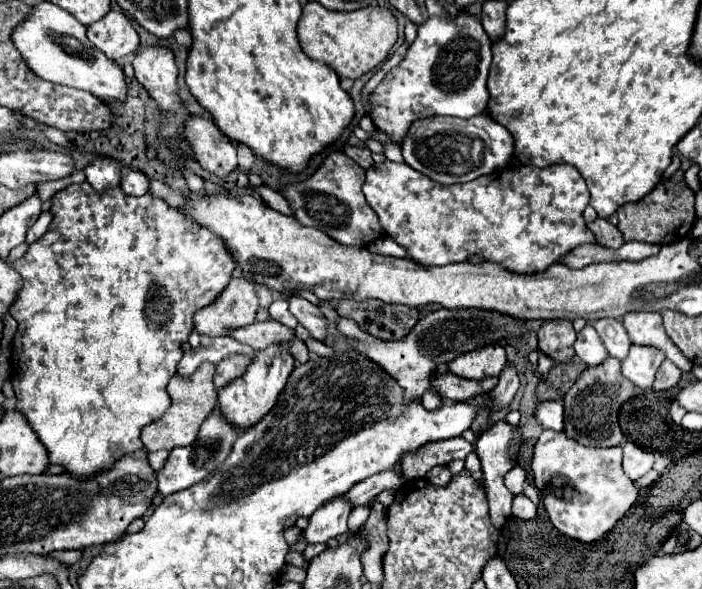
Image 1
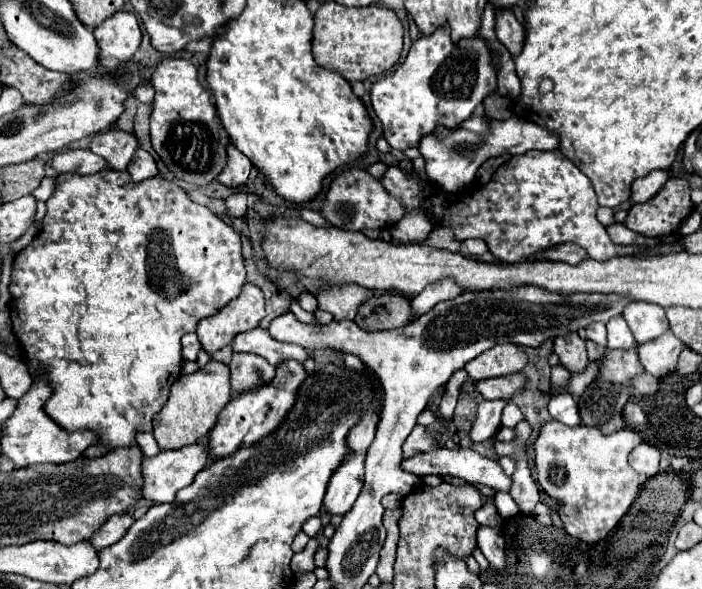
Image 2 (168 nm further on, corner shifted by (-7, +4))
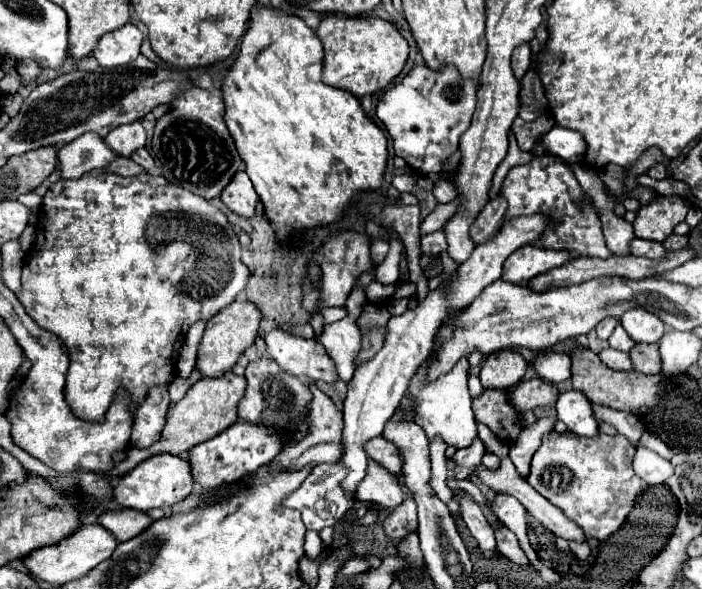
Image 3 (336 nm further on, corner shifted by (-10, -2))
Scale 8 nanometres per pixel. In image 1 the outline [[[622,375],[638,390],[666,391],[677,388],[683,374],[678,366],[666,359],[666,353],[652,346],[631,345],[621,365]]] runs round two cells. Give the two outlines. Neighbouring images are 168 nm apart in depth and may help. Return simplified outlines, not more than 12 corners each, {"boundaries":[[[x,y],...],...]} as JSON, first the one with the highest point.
{"boundaries":[[[631,345],[622,375],[638,390],[653,389],[666,353]],[[670,360],[658,368],[653,389],[677,388],[682,376]]]}

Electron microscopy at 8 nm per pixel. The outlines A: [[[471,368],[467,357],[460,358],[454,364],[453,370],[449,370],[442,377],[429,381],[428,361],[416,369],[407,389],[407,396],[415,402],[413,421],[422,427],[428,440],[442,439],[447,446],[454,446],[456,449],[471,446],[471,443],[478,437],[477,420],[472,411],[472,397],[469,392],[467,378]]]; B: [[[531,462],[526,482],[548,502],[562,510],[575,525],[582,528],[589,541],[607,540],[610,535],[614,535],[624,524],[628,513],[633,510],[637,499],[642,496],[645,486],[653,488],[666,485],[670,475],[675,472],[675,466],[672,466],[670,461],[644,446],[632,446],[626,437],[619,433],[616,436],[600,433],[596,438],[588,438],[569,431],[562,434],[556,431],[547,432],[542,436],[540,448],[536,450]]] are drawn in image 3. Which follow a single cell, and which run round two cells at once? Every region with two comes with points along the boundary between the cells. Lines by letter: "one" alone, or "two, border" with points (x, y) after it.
A: one
B: two, border (637, 447), (632, 459), (632, 468), (644, 486)

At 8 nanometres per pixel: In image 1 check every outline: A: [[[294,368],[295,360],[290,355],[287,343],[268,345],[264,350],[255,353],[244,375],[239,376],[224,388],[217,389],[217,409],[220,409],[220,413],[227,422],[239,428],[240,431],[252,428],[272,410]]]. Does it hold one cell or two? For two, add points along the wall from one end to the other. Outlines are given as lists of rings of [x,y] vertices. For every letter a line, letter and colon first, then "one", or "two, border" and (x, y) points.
A: one

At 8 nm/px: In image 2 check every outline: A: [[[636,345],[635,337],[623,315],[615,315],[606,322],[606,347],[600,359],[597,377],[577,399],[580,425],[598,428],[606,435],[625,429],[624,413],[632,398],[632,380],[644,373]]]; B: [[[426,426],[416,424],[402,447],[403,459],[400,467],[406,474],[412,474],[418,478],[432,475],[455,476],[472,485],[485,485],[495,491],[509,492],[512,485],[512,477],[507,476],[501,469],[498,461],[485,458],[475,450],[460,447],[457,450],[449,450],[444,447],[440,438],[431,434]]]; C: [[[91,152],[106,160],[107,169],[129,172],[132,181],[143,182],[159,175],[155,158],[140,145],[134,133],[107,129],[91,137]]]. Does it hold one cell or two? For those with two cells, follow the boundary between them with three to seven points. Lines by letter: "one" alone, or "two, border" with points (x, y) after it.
A: two, border (606, 347), (622, 349), (635, 347)
B: two, border (443, 447), (423, 452), (404, 457)
C: two, border (140, 145), (126, 166), (127, 170)

